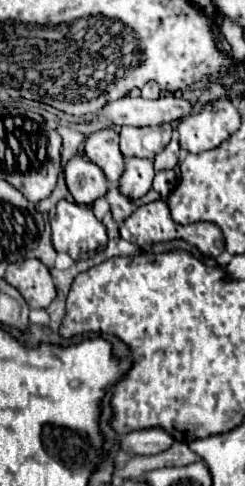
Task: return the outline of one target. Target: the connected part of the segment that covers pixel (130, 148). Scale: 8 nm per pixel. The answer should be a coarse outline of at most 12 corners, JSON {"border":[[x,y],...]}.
{"border":[[170,123],[122,127],[124,157],[154,159],[172,135]]}

